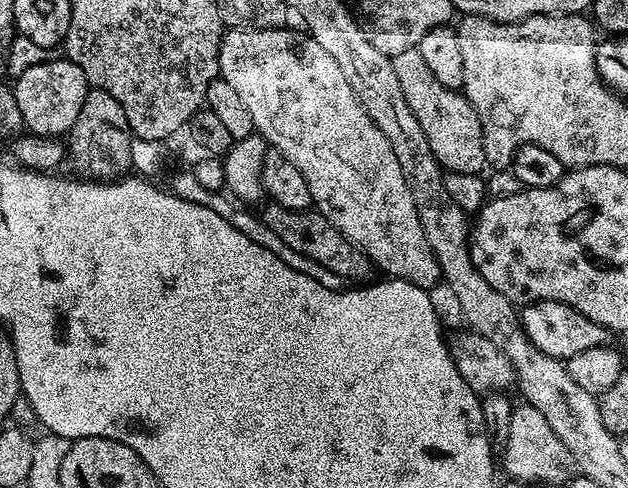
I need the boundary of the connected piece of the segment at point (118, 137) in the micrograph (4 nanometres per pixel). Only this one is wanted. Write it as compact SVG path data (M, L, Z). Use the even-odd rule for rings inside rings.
M89 87L86 102L82 102L82 110L78 114L78 122L74 122L72 131L66 140L66 152L70 164L77 168L81 177L97 182L107 182L120 178L132 168L131 142L133 135L128 131L126 114L118 101L110 98L106 90Z

